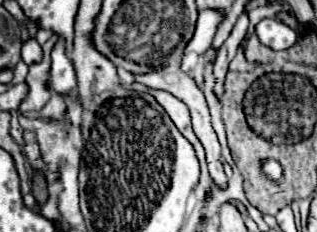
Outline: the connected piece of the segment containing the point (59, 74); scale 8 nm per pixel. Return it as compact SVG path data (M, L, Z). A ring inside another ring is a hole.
M58 39L52 49L52 67L50 67L50 89L56 93L70 93L76 87L76 71L66 55L64 39Z

